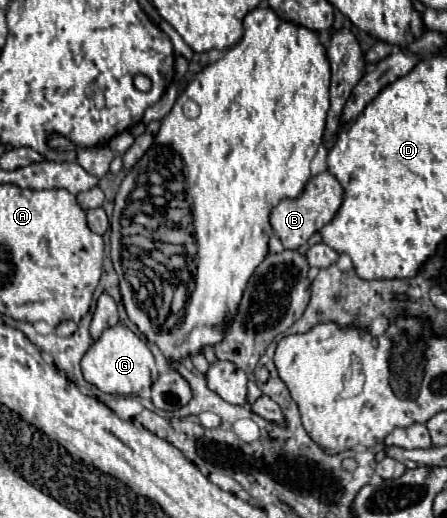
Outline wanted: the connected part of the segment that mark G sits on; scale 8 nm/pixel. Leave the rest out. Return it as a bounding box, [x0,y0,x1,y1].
[80,324,158,394]

